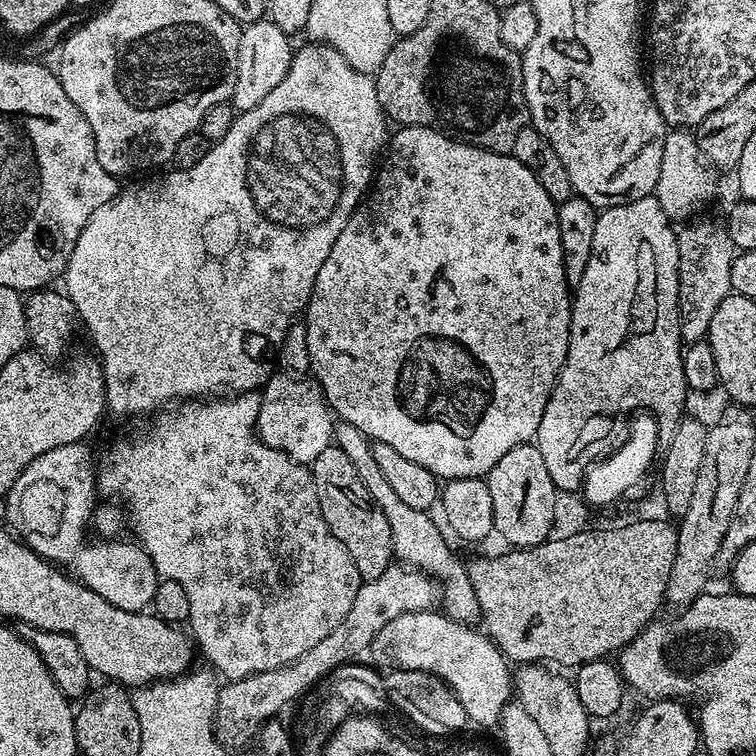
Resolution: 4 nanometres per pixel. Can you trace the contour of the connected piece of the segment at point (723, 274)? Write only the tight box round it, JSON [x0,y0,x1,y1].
[677,221,736,343]

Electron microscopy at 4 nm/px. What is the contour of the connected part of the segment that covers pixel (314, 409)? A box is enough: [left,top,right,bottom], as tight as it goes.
[256,374,334,466]

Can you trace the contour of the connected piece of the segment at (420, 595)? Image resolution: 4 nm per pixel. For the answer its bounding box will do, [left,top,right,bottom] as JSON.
[215,566,442,748]

